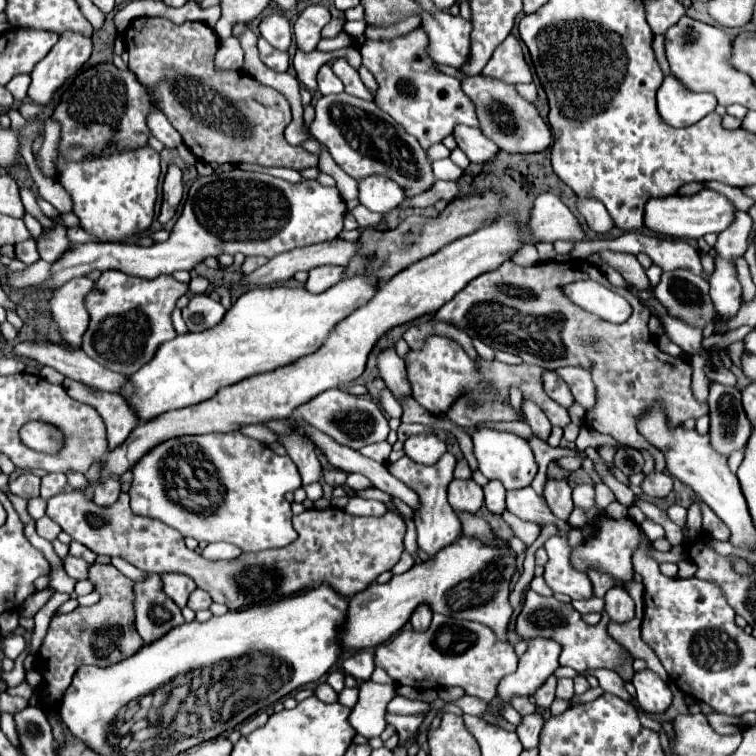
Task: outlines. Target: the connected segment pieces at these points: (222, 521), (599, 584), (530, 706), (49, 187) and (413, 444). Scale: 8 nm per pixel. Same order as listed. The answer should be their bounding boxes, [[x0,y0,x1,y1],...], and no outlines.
[[129,432,301,552],[587,570,613,598],[511,696,535,716],[21,140,73,213],[405,434,447,464]]

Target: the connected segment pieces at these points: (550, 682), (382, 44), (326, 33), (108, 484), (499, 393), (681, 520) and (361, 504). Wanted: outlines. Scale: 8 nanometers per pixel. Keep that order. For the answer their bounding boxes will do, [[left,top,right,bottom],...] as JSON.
[[533,675,557,708],[361,28,479,150],[323,18,345,38],[93,478,121,506],[405,334,570,428],[667,504,687,528],[345,496,387,516]]

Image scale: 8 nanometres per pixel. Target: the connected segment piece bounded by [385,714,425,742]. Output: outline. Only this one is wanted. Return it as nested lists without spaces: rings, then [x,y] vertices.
[[[387,714],[385,716],[387,722],[391,722],[397,728],[397,734],[401,738],[401,742],[407,742],[411,738],[411,734],[417,732],[417,728],[421,726],[421,722],[425,720],[423,714],[411,714],[411,716],[399,716],[399,714]]]

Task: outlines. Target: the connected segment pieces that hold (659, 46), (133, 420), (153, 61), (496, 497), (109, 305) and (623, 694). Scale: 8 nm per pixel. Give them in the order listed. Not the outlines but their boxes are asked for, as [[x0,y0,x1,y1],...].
[[653,36,669,76],[63,378,137,450],[123,18,317,172],[483,480,507,514],[81,270,189,374],[583,670,633,702]]

